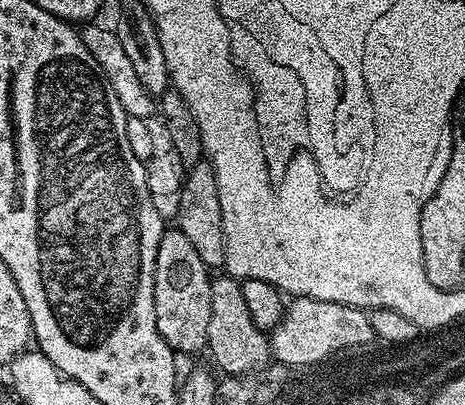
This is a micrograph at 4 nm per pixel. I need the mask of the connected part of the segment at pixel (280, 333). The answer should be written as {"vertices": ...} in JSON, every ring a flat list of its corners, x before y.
{"vertices":[[297,297,290,303,293,304,284,308,282,319,267,335,272,358,278,364,286,367,315,367,349,348,360,347,361,340,370,344,374,342,371,321,362,308,311,297]]}

